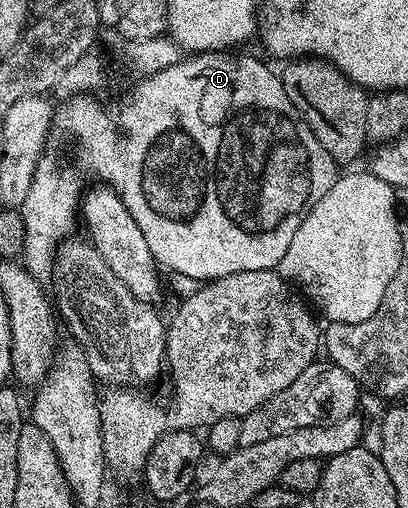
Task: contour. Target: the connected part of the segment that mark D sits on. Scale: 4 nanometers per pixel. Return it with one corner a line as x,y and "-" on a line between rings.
199,52
187,56
172,67
147,77
140,77
139,83
131,90
131,95
124,102
114,106
107,102
102,106
97,97
90,93
77,95
64,101
54,111
51,120
51,137
46,151
37,164
37,172
33,174
33,184
29,187
29,196
25,196
21,213
25,220
25,248
21,261
27,270
40,280
52,277
55,268
55,255
64,240
70,239
77,226
77,215
81,210
81,189
79,178
71,171
71,162
62,154
63,145
71,146
71,154
75,157
75,166
83,174
92,174
95,180
106,184
121,196
125,208
129,208
129,216
141,224
141,232
149,243
149,252
153,252
155,261
164,271
171,274
184,274
200,280
224,278
237,272
257,272
258,270
275,270
285,252
289,249
294,233
301,227
302,222
309,216
311,209
331,188
337,177
337,163
325,152
325,148
313,136
313,128
305,124
305,120
293,108
289,96
285,96
282,77
277,76
259,58
251,54
243,54
238,58
235,52

